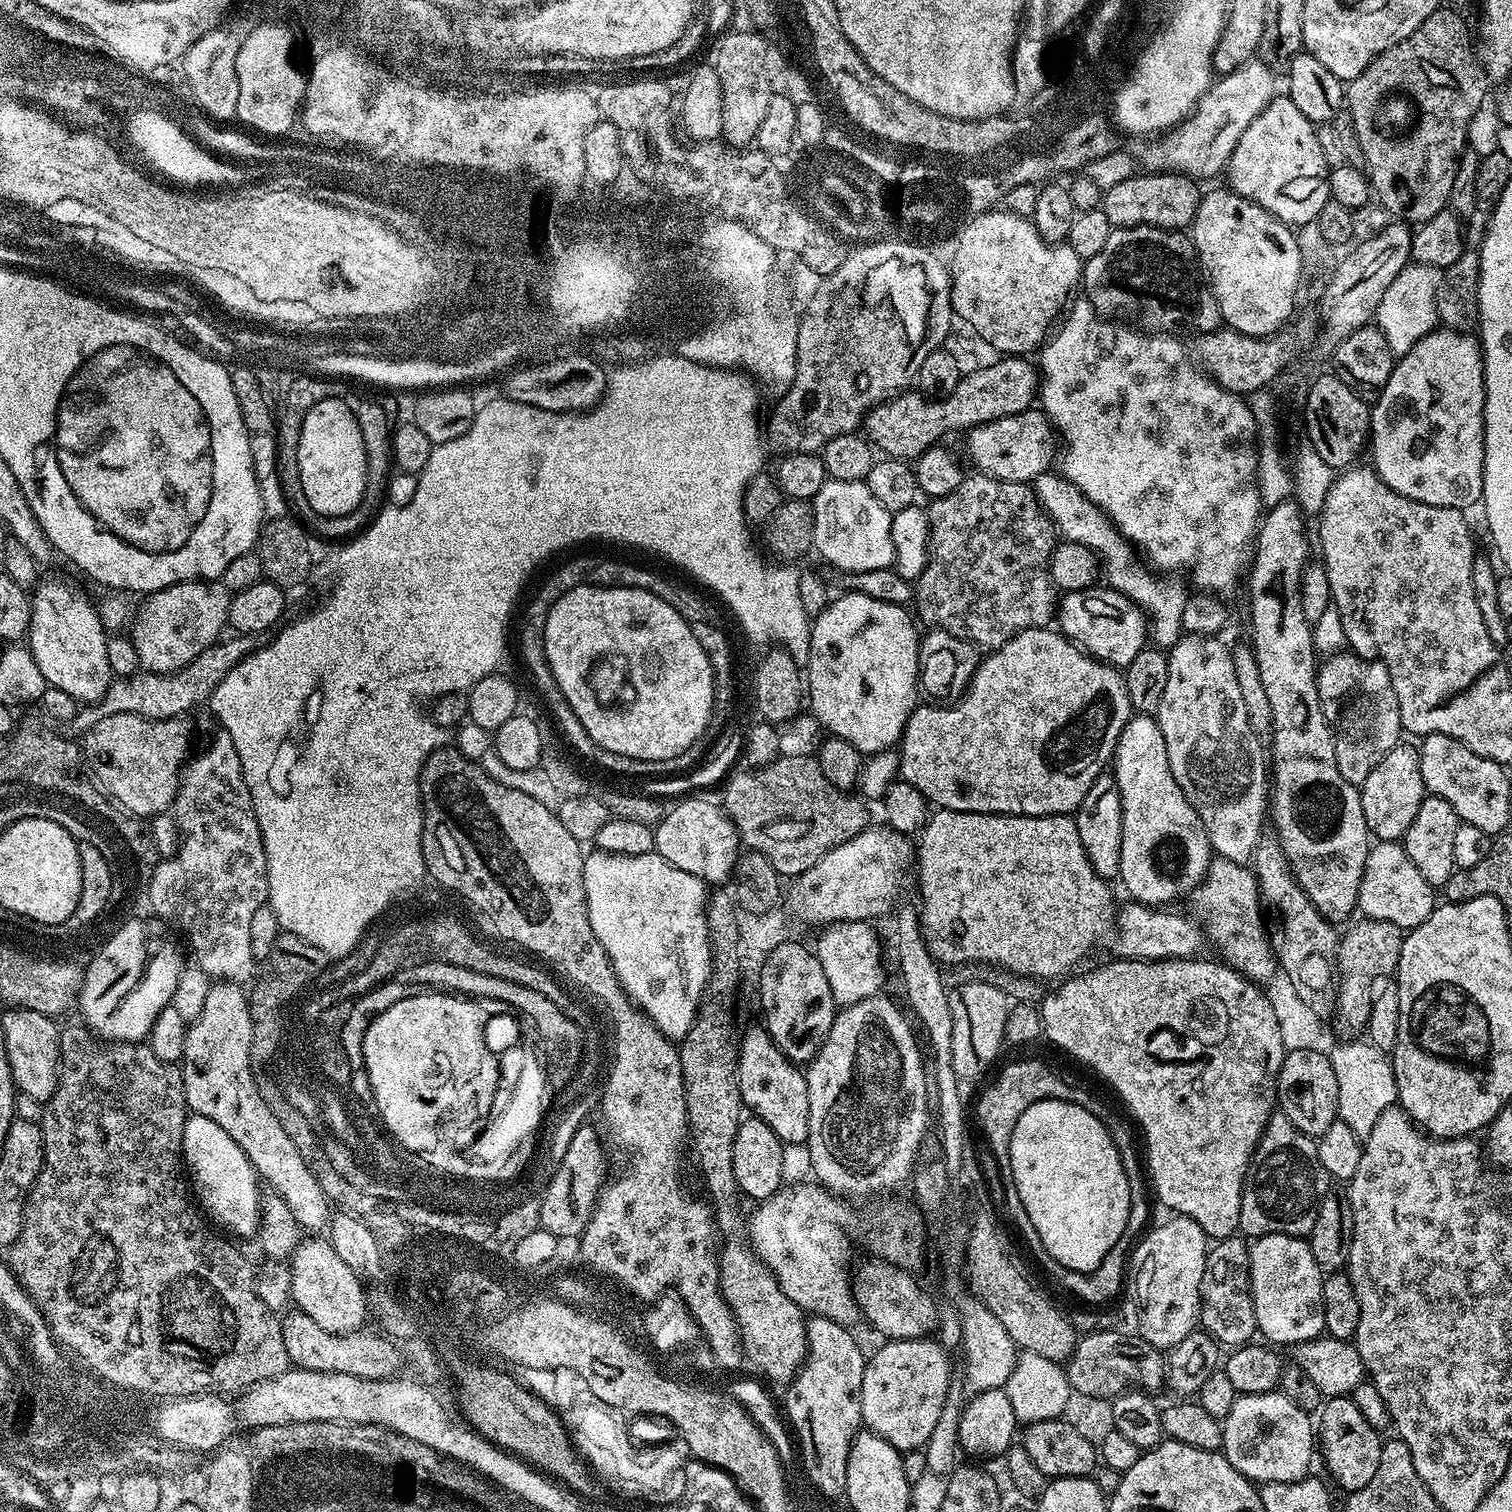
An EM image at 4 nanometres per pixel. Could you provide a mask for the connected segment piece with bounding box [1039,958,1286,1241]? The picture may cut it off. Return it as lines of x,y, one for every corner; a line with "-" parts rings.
1116,958
1113,964
1104,964
1093,972
1073,975
1065,979
1061,988
1056,988
1044,1004
1039,1005
1040,1017
1044,1023
1044,1036
1056,1048
1069,1052
1076,1060
1081,1060
1088,1068
1093,1068
1118,1095
1124,1099
1126,1107
1132,1111
1131,1119
1140,1123
1144,1140
1148,1143
1146,1172
1150,1177
1150,1188
1173,1213
1189,1216
1213,1241
1225,1240
1240,1232
1242,1218
1242,1190
1248,1177
1248,1167
1260,1141
1260,1135
1272,1117
1276,1098
1276,1079
1284,1061
1286,1051
1282,1042
1274,1006
1268,1001
1268,993
1259,984
1253,984
1234,968
1219,959
1189,958
1186,960
1129,960

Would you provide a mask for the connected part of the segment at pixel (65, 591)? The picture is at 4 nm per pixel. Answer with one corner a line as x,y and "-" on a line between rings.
44,580
37,583
31,593
32,617
28,627
26,646
34,654
34,662
38,662
38,670
42,670
42,678
51,687
66,690
78,702
85,705
94,704
106,694
108,685
114,679
112,660
108,657
108,640
106,629
100,620
100,614
95,603
88,601
88,596
80,588
67,584
64,580

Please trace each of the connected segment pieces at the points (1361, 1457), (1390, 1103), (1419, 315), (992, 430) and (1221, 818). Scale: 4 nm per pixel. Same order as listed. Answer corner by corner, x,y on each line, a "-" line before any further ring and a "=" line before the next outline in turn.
1334,1396
1323,1401
1319,1409
1318,1448
1324,1451
1324,1464
1328,1472
1344,1487
1345,1493
1357,1492
1374,1478
1378,1462
1382,1462
1384,1440
1381,1433
1362,1416
1362,1411
1348,1396
=
1366,1040
1339,1043
1329,1056
1338,1081
1337,1117
1358,1137
1367,1137
1381,1114
1393,1107
1399,1099
1391,1059
=
1409,262
1398,274
1398,278
1390,282
1386,294
1382,294
1382,302
1378,302
1374,320
1384,331
1386,342
1390,342
1393,357
1405,356
1423,336
1437,327
1436,295
1438,286
1442,286
1443,277
1441,269
=
1040,410
1003,416
988,424
979,424
968,436
968,456
977,473
1015,484
1035,482
1053,467
1058,456
1058,433
1051,420
=
1189,635
1185,640
1182,638
1173,643
1168,652
1170,679
1166,682
1166,694
1162,696
1162,702
1154,714
1154,719
1162,730
1162,738
1166,738
1166,754
1170,758
1170,770
1174,774
1178,786
1182,786
1182,794
1186,794
1186,798
1190,802
1190,806
1194,806
1198,818
1202,818
1202,822
1208,831
1208,841
1212,844
1213,853
1225,860
1248,862
1253,859
1254,853
1261,843
1260,831
1264,828
1264,820
1266,824
1266,813
1270,808
1270,780
1266,775
1266,768
1264,772
1266,748
1265,745
1264,748
1260,745
1261,737
1252,729
1250,714
1246,712
1246,701
1242,699
1242,689
1238,686
1238,678
1234,676
1234,662
1232,661
1231,651
1227,647
1224,649
1219,644
1219,639
1209,638
1207,635

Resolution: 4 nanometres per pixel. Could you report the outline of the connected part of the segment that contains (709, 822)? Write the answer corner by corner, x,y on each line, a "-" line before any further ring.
681,799
674,806
674,810
670,810
670,814
666,814
666,818
662,818
662,822
655,825
654,831
656,853
666,858
666,862
678,866
678,870
686,870
686,874
694,874
708,886
724,886
727,885
724,884
727,880
729,883
733,879
736,861
742,852
742,843
731,818
719,803
711,804
708,800
683,801

